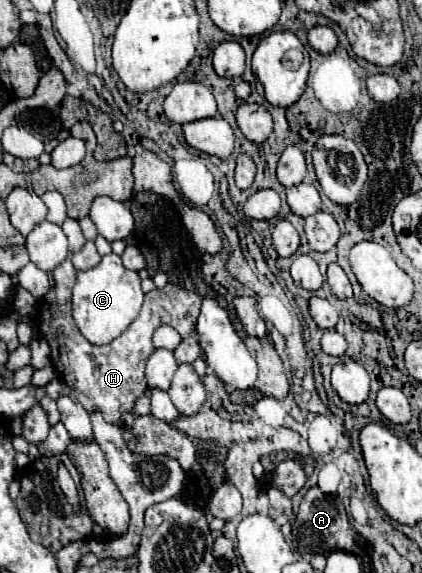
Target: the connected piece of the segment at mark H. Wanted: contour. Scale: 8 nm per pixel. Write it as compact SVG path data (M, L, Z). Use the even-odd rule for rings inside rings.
M72 261L60 263L54 271L56 285L38 303L36 325L39 322L39 331L48 335L48 343L51 349L51 361L60 373L60 379L64 377L64 383L74 387L70 391L70 397L84 405L86 411L100 409L104 419L112 425L120 425L120 417L132 409L132 403L136 397L144 395L148 391L148 383L144 381L144 369L148 363L148 357L152 355L152 333L160 325L174 327L182 339L188 339L196 335L196 317L200 313L200 295L182 287L168 283L164 289L154 289L146 293L142 311L138 319L112 343L108 345L94 345L90 343L80 329L76 327L72 319L72 287L76 283L76 267ZM58 345L58 355L54 355L54 347Z

